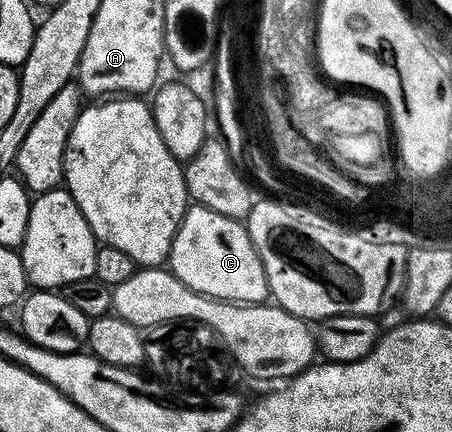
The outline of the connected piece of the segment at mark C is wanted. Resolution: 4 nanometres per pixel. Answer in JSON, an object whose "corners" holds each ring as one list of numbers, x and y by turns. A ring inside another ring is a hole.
{"corners":[[192,205,184,212,184,220,172,242,170,270,190,289,209,295,211,299,226,299,229,303,262,303,270,295,266,273,250,241,247,226,241,220,222,217,222,213,214,213,214,209,209,207]]}

